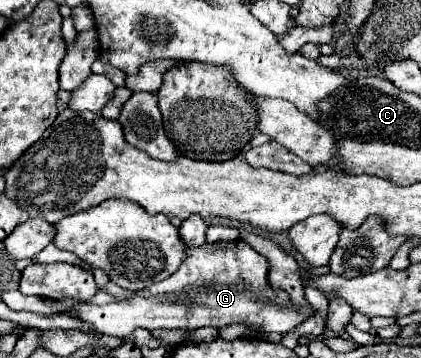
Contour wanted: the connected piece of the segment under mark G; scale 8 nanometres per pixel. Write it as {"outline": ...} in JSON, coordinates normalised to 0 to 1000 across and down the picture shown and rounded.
{"outline":[[[577,670],[511,676],[449,693],[430,749],[392,788],[325,810],[311,832],[273,832],[259,849],[183,849],[159,877],[207,899],[226,927],[302,950],[325,916],[363,922],[468,922],[482,911],[530,916],[572,905],[620,927],[682,933],[701,922],[729,883],[691,844],[677,810],[639,793],[639,726],[610,709]]]}

